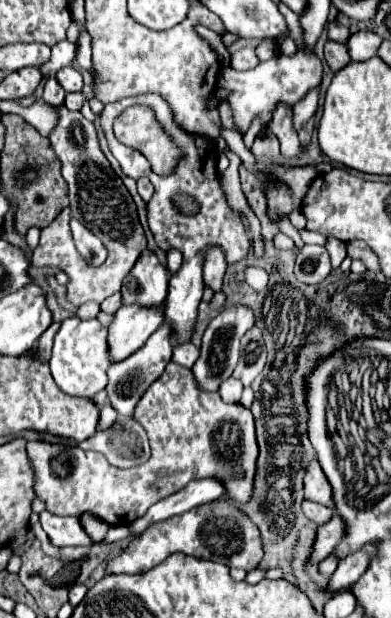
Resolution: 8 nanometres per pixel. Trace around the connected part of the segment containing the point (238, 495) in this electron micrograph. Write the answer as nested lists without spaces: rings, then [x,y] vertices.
[[[172,361],[166,367],[166,371],[140,397],[134,411],[134,419],[146,429],[150,437],[152,455],[144,465],[132,469],[114,469],[101,453],[84,451],[79,446],[48,445],[40,441],[26,445],[28,461],[34,471],[34,493],[38,499],[46,503],[46,511],[54,515],[74,515],[74,517],[80,517],[82,513],[88,511],[98,519],[106,521],[108,525],[134,523],[158,499],[164,499],[166,495],[180,491],[192,479],[202,479],[202,477],[222,479],[226,483],[228,495],[238,505],[246,505],[252,499],[256,461],[258,461],[258,441],[256,441],[256,427],[250,409],[242,407],[240,403],[224,403],[218,393],[202,391],[194,379],[194,373],[188,367],[182,367]]]

